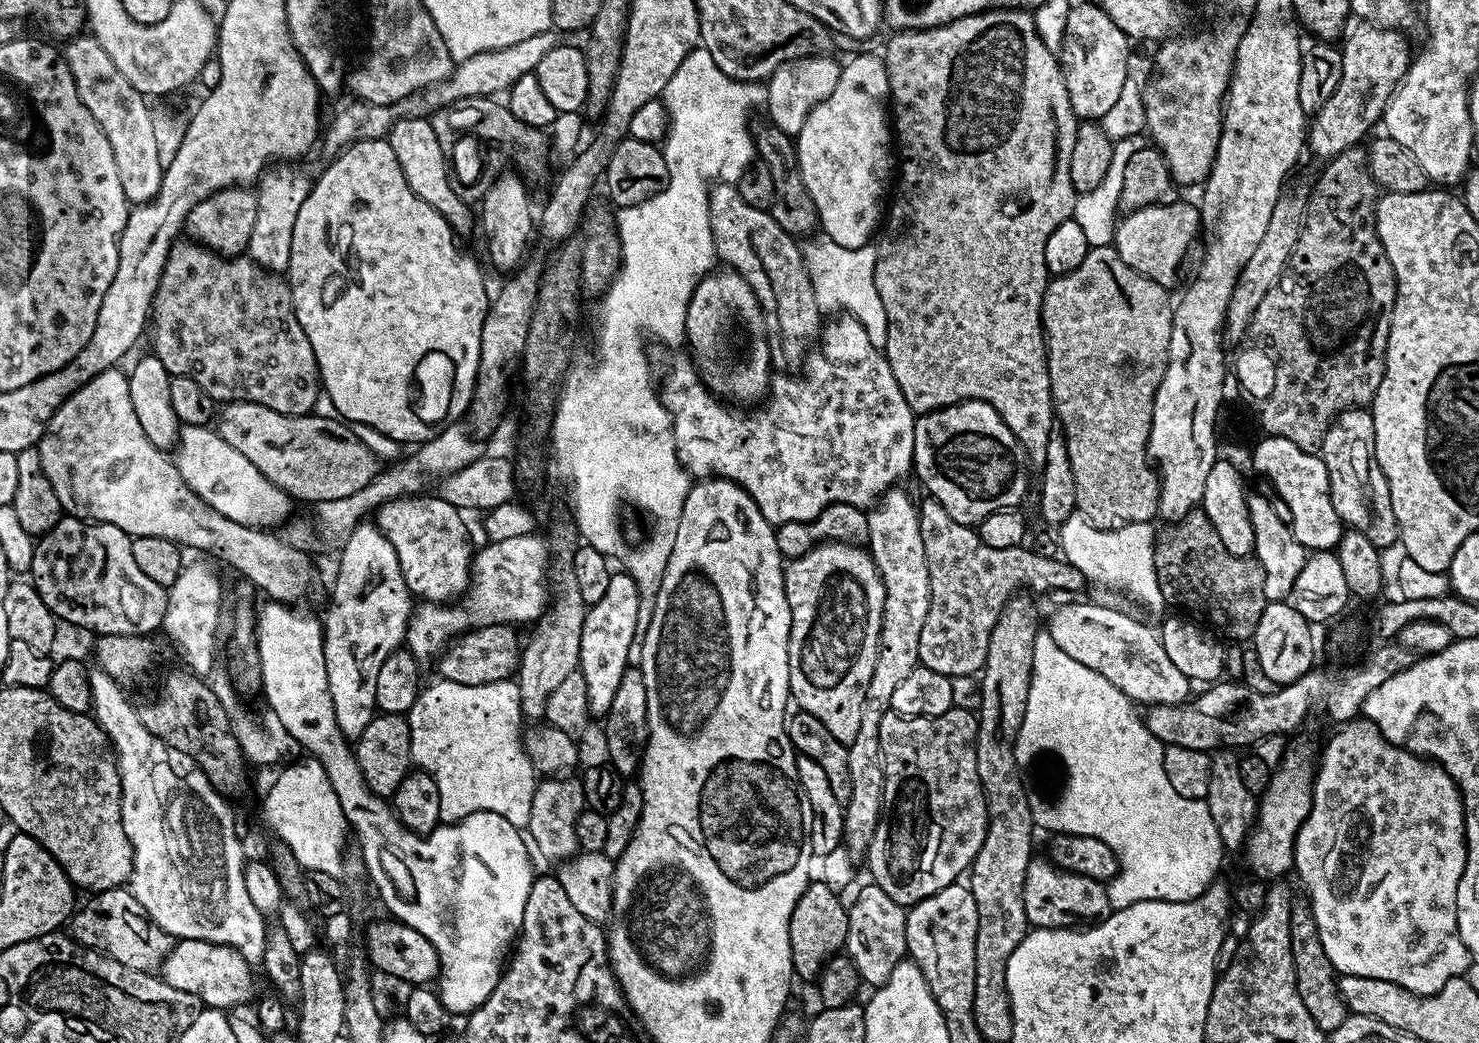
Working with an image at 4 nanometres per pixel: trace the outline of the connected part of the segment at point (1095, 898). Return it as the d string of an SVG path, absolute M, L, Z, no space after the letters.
M1033 858L1026 870L1024 887L1026 918L1032 928L1083 928L1104 919L1108 907L1108 890L1101 881L1067 872L1051 859Z

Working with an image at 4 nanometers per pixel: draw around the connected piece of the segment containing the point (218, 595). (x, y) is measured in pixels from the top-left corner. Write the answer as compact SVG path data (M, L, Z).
M185 563L178 574L174 586L168 589L166 614L162 632L168 635L168 640L180 651L187 667L195 675L204 678L213 671L212 662L216 658L216 635L220 632L220 606L224 594L220 590L220 580L216 572L208 564Z

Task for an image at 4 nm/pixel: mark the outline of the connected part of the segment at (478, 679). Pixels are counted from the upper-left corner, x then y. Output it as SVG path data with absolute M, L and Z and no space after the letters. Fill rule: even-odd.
M491 624L455 637L438 657L439 679L462 682L462 686L482 686L515 677L522 651L522 640L516 637L516 632L511 624Z

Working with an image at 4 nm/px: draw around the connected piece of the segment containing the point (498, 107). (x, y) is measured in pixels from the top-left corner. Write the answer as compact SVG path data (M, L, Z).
M483 96L446 104L435 109L430 119L434 134L438 134L438 146L448 160L448 170L452 185L458 198L469 202L484 199L486 190L496 180L500 160L509 160L517 173L523 174L529 181L536 180L548 168L550 140L541 129L526 126L510 114L507 103L496 98Z

